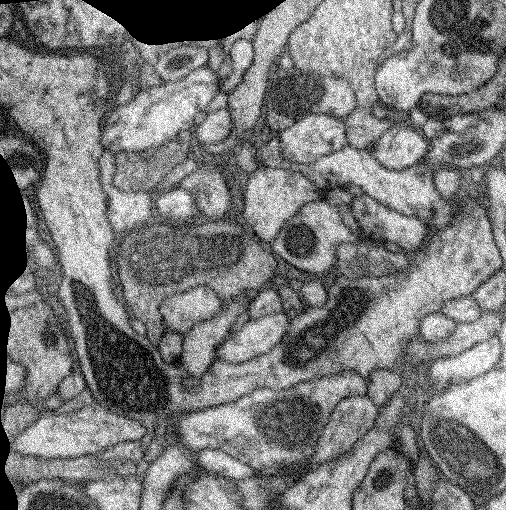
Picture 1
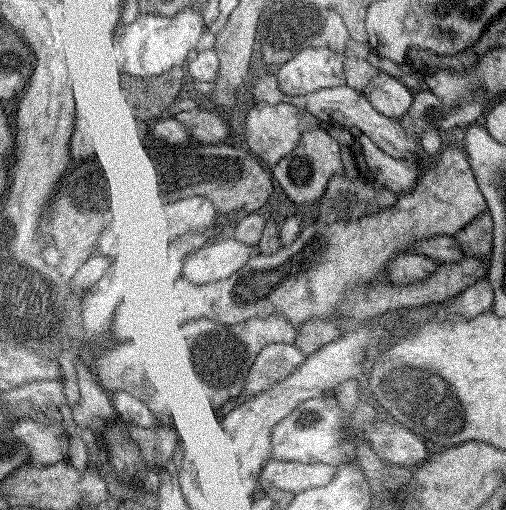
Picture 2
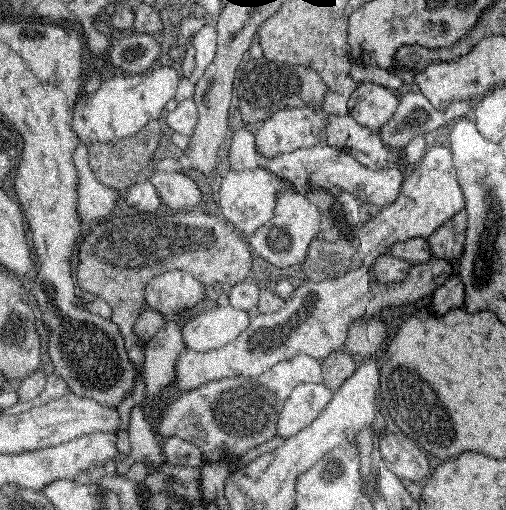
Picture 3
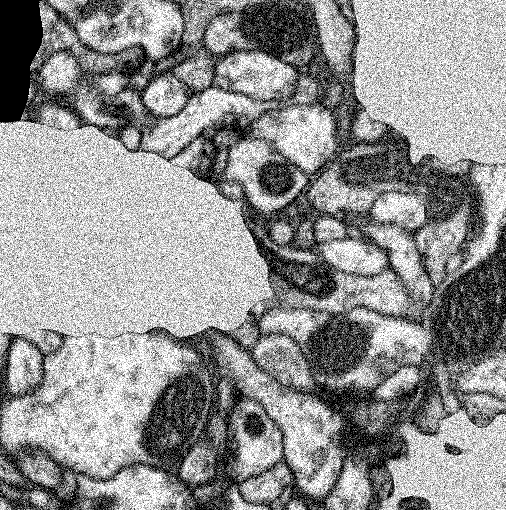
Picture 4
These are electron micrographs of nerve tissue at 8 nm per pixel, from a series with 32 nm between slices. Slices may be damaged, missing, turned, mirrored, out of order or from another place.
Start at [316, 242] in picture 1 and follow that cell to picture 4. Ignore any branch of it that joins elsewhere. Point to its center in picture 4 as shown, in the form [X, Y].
[269, 181]

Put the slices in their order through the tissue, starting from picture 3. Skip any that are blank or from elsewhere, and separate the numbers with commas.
3, 2, 4, 1

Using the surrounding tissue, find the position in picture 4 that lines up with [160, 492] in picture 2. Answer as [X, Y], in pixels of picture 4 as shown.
[369, 464]

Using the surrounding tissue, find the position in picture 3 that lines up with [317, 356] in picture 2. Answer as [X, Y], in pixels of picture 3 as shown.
[342, 394]

